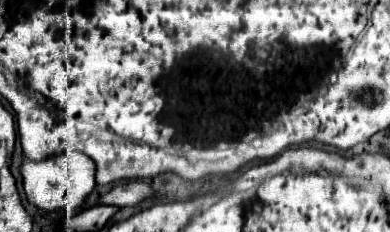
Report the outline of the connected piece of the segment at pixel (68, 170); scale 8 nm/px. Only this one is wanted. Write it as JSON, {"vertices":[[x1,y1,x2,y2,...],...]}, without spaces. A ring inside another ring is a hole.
{"vertices":[[78,152,58,154,48,160,42,160,42,162,24,160,20,170,24,176,24,192,26,192,28,202,40,210,46,210,46,212,66,210,66,208,70,212,74,212,86,202,86,198,96,188,96,180,94,180,96,166,88,156,78,154]]}

